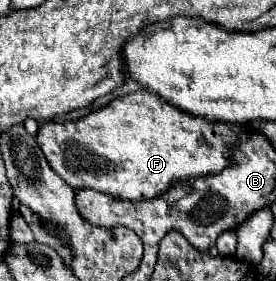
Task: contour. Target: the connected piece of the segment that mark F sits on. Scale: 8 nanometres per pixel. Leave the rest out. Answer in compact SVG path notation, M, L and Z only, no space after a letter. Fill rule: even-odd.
M148 90L126 94L114 98L108 106L80 118L74 122L42 122L36 134L36 142L44 152L50 168L62 176L62 180L78 190L92 188L106 192L120 200L142 200L162 194L174 178L192 178L212 172L220 172L230 164L230 150L240 134L238 124L220 124L220 122L202 122L202 118L190 118L172 106L166 106L162 98L154 98Z

